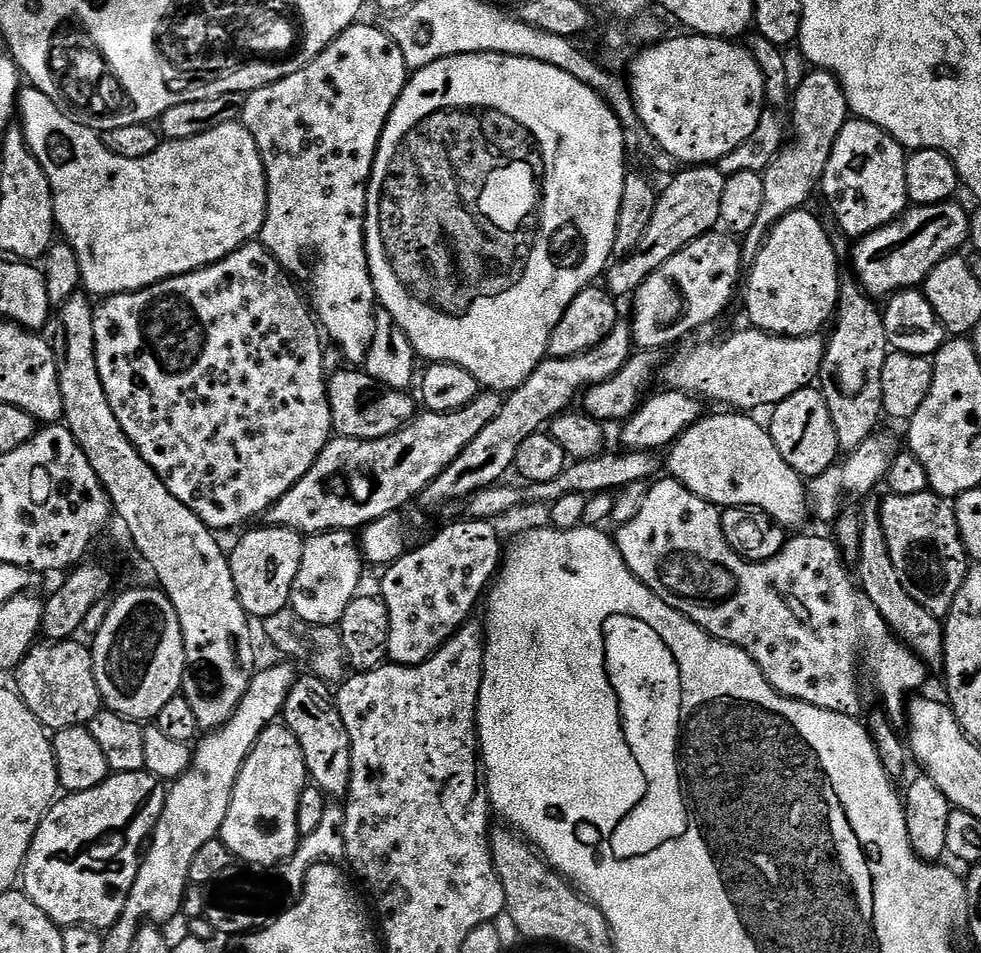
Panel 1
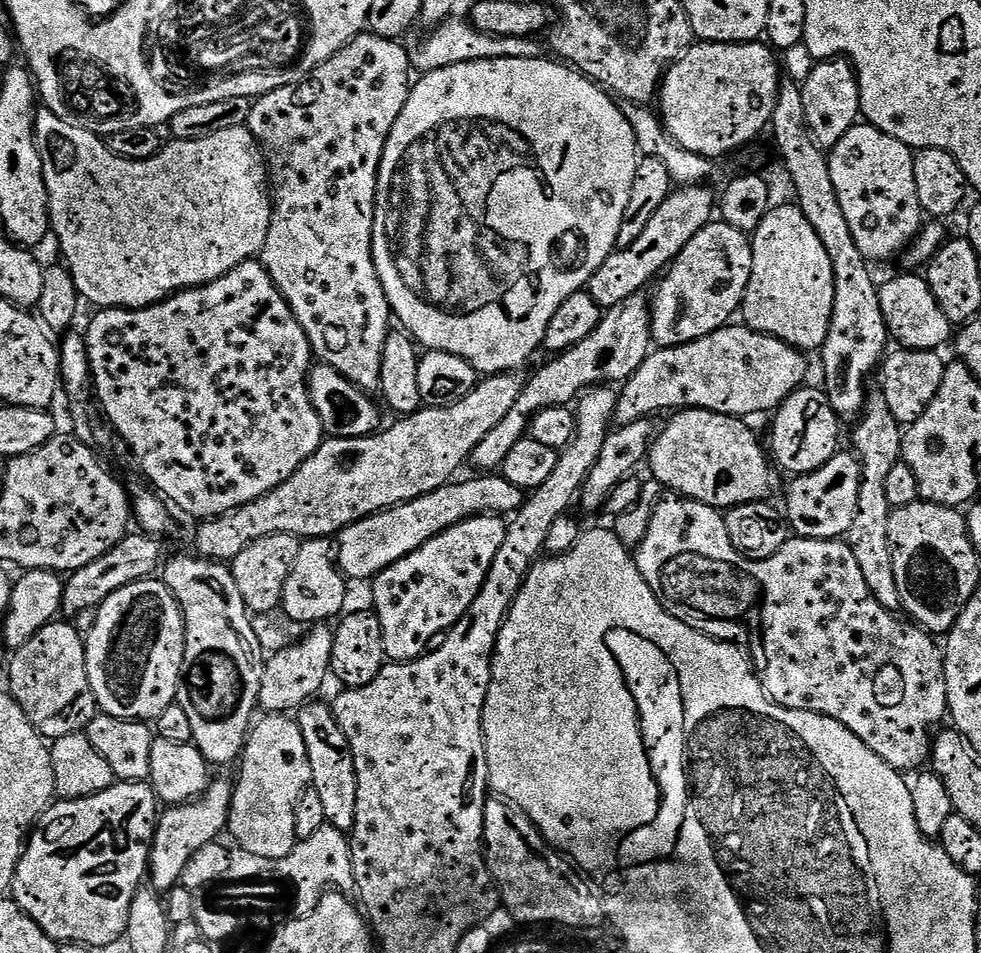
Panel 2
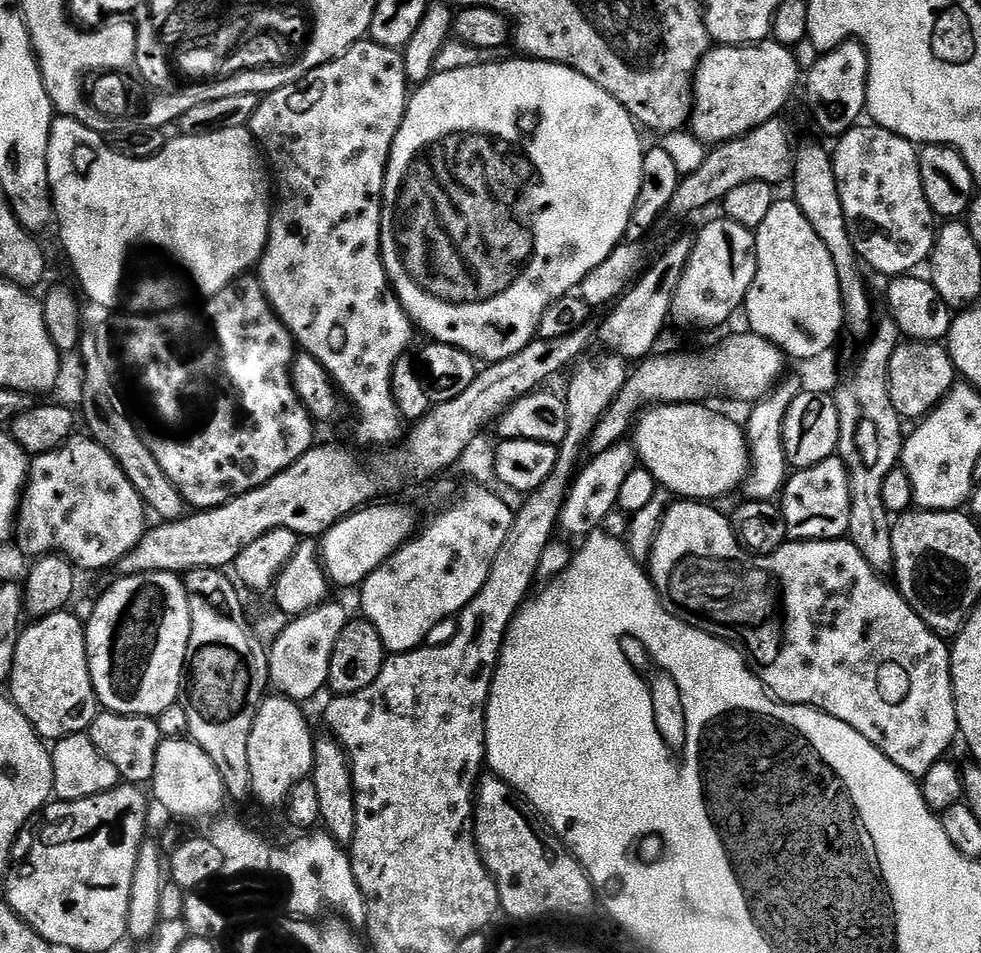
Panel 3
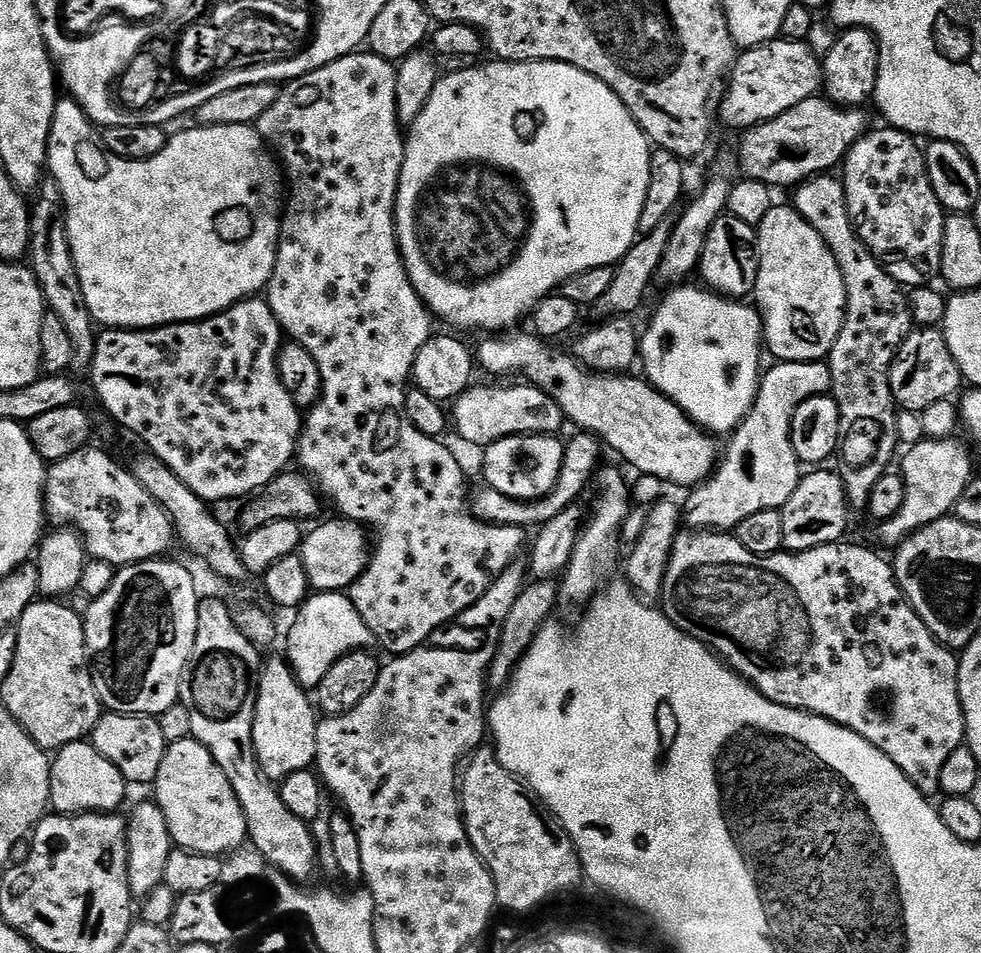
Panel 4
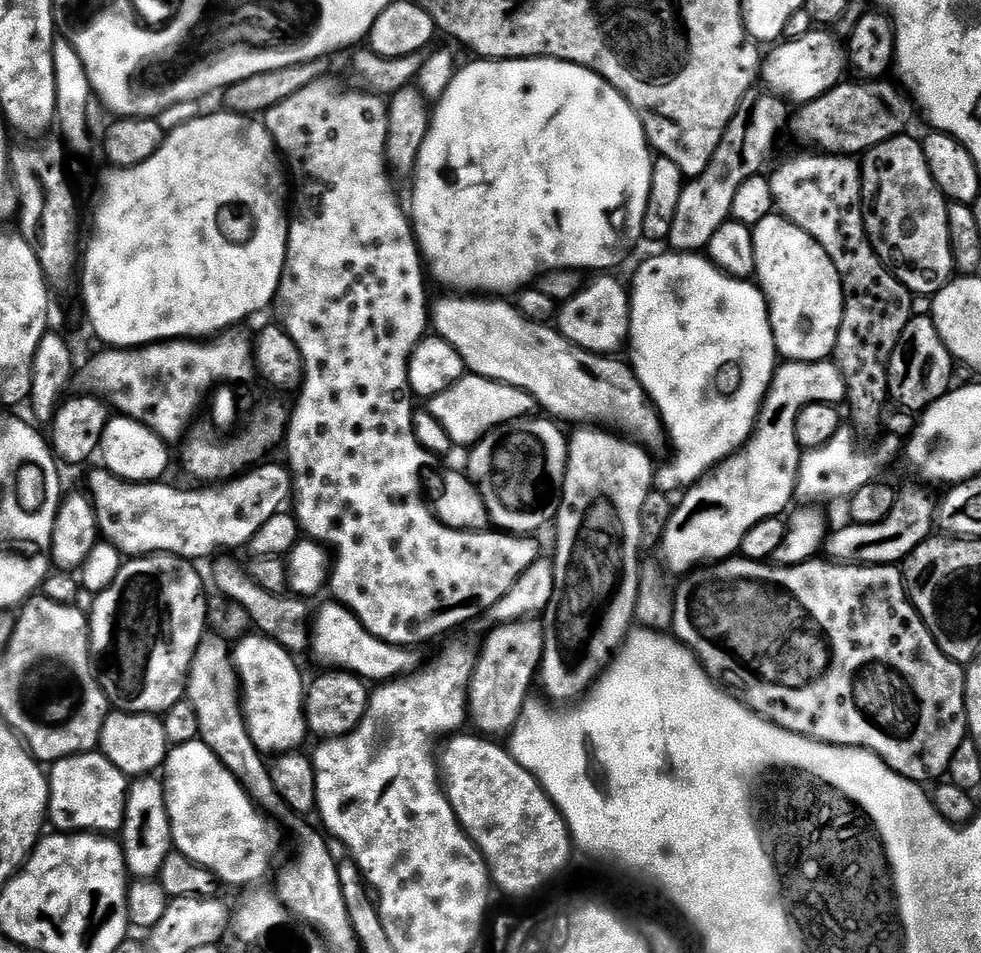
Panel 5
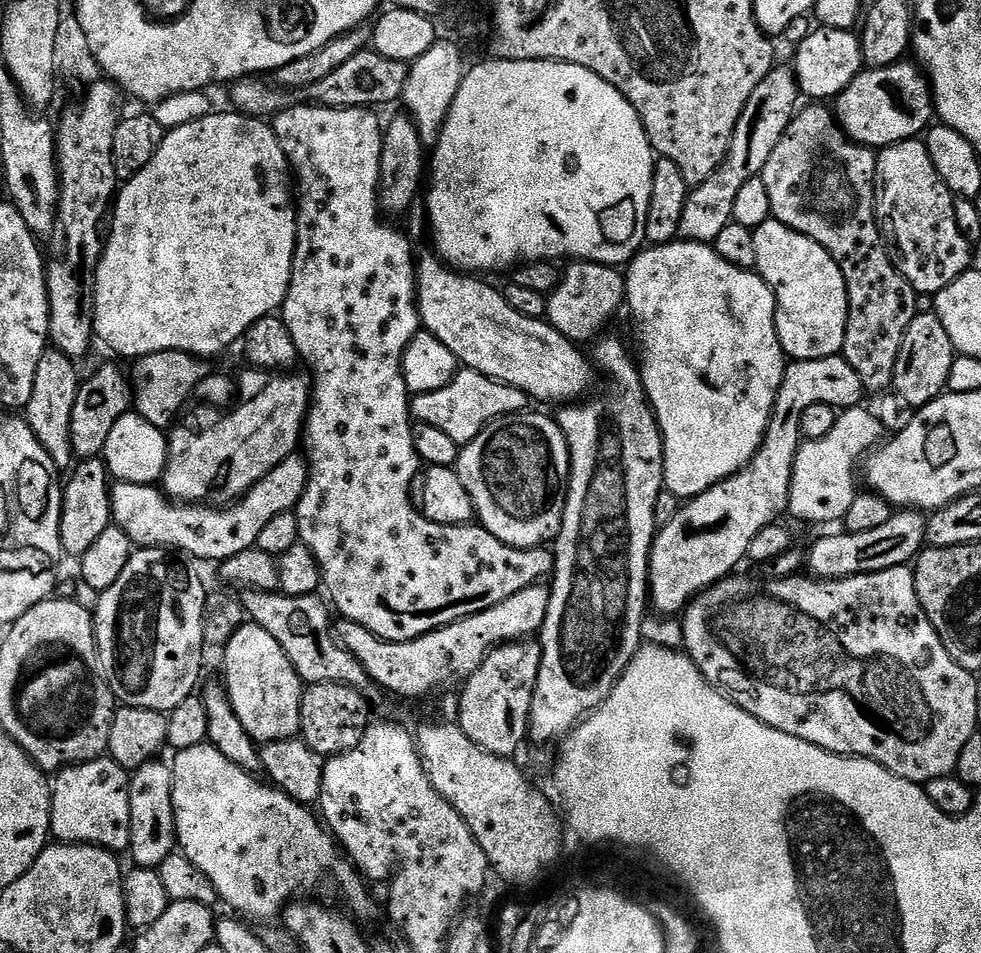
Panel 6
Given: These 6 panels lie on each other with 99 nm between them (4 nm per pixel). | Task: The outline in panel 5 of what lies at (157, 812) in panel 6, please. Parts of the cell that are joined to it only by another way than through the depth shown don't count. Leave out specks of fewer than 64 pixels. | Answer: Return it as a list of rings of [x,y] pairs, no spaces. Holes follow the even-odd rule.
[[[150,775],[133,779],[129,783],[128,801],[124,811],[123,836],[124,861],[128,867],[129,877],[136,880],[150,880],[159,877],[162,862],[166,862],[168,855],[174,851],[163,779]]]

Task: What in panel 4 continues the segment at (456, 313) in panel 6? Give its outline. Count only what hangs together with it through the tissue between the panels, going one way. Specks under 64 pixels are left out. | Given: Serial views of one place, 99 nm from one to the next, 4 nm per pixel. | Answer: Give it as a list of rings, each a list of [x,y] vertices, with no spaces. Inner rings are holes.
[[[508,330],[503,334],[497,335],[495,338],[484,338],[484,341],[480,345],[475,345],[474,356],[478,361],[479,367],[480,364],[488,372],[521,372],[523,379],[527,383],[531,384],[533,388],[540,388],[546,394],[550,394],[550,398],[554,400],[564,411],[565,417],[569,421],[572,420],[577,424],[577,429],[583,430],[585,433],[591,434],[599,438],[605,445],[608,444],[629,464],[632,468],[637,468],[636,472],[640,474],[652,475],[654,478],[658,478],[665,485],[668,484],[681,484],[682,487],[686,488],[685,490],[692,490],[696,488],[697,485],[703,484],[703,482],[713,474],[714,469],[718,463],[718,450],[716,454],[716,444],[711,435],[705,432],[703,428],[699,428],[695,422],[688,415],[679,408],[672,400],[668,400],[663,396],[657,388],[652,387],[648,383],[647,379],[641,378],[639,375],[632,376],[633,374],[593,374],[580,363],[579,360],[573,358],[571,355],[563,356],[562,353],[556,349],[556,346],[553,346],[551,343],[545,342],[540,339],[539,336],[533,334],[531,331],[525,330],[525,332],[516,332],[520,330]]]

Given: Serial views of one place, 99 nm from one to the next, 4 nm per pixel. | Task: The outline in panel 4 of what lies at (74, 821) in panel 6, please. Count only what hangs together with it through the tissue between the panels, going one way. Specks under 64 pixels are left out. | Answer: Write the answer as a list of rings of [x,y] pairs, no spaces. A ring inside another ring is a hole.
[[[87,739],[75,740],[59,749],[50,763],[50,808],[53,813],[79,816],[85,812],[115,813],[124,800],[126,781],[114,762],[102,758]]]

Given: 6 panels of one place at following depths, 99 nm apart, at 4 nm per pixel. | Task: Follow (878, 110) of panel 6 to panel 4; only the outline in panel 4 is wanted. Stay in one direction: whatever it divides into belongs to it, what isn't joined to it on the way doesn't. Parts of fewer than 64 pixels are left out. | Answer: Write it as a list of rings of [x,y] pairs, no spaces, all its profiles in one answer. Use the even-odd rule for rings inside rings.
[[[817,94],[806,102],[798,102],[786,114],[776,116],[773,120],[763,121],[745,131],[738,149],[739,171],[749,180],[757,180],[768,185],[773,190],[779,188],[791,189],[793,186],[811,180],[814,176],[828,174],[832,167],[839,165],[848,152],[869,131],[868,116],[856,106],[841,106],[833,104],[823,95]]]

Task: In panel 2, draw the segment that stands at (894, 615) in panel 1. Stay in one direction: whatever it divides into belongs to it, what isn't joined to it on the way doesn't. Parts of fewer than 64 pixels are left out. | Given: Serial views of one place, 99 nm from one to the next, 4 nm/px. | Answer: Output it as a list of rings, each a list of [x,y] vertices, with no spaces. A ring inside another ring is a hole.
[[[878,390],[869,391],[864,411],[855,424],[851,447],[860,462],[860,493],[858,514],[854,514],[846,543],[862,570],[862,578],[866,578],[866,586],[870,586],[884,608],[896,610],[900,608],[900,595],[894,578],[894,558],[890,554],[890,514],[893,508],[886,502],[886,477],[902,460],[902,426],[894,414],[890,414],[890,406],[886,406],[886,398]]]

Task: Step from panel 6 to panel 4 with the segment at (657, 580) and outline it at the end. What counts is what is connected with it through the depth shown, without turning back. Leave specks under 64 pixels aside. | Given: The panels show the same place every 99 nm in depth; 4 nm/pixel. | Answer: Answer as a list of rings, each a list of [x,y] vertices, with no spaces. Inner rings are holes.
[[[779,361],[763,373],[755,402],[746,418],[729,437],[729,444],[713,474],[703,484],[697,485],[682,506],[682,518],[694,530],[731,531],[751,514],[766,509],[781,509],[797,489],[802,475],[802,465],[792,444],[792,418],[794,410],[810,397],[825,395],[832,385],[832,375],[825,361]]]

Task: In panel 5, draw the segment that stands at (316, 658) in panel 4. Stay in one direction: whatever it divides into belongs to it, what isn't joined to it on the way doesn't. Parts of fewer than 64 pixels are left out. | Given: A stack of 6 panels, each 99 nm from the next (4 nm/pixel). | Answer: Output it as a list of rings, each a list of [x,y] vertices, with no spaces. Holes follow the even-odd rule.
[[[339,602],[324,604],[315,609],[314,619],[310,624],[310,652],[316,655],[329,669],[343,670],[359,676],[365,682],[387,682],[397,679],[405,673],[404,656],[395,644],[379,640],[350,609]]]

